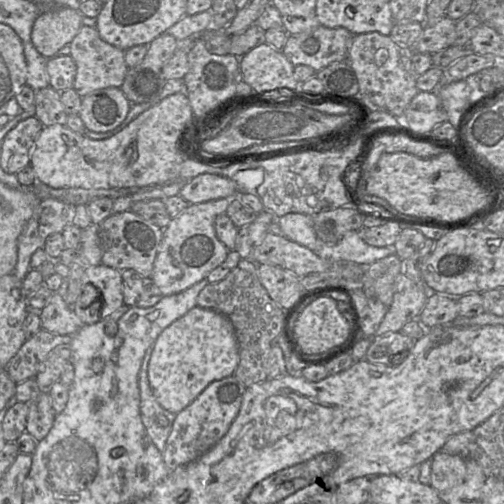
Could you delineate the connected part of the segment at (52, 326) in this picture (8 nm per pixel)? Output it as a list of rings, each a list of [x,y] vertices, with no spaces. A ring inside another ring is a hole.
[[[53,293],[48,300],[40,313],[40,320],[42,329],[63,336],[72,336],[84,325],[58,293]]]

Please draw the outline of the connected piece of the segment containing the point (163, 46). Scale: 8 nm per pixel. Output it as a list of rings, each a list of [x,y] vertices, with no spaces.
[[[163,33],[149,44],[144,59],[128,68],[120,89],[131,104],[149,102],[161,93],[166,83],[162,67],[179,45],[180,42],[172,35]]]

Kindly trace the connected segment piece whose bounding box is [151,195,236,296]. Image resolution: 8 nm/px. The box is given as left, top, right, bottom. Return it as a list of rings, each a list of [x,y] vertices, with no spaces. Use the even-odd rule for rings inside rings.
[[[236,195],[189,204],[163,229],[163,239],[151,277],[151,281],[161,290],[163,296],[177,294],[190,288],[206,278],[212,270],[225,261],[229,250],[218,239],[214,222],[218,215],[226,213],[227,208],[235,199]]]

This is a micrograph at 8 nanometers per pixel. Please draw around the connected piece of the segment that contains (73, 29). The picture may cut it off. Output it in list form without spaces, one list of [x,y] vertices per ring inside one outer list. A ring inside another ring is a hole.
[[[52,7],[44,10],[35,20],[31,40],[45,58],[55,57],[65,45],[70,45],[83,26],[79,10],[70,7]]]

